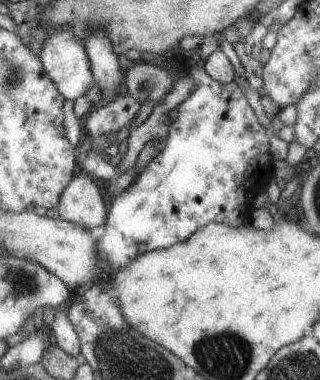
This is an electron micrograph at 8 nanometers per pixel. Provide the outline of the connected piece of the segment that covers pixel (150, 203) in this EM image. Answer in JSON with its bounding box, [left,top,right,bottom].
[97,66,274,273]

